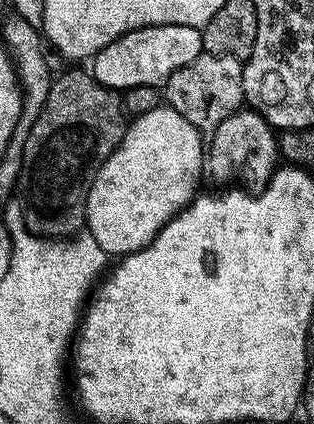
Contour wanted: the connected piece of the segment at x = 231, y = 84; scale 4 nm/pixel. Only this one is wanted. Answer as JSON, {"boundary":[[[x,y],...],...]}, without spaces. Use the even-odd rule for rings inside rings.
{"boundary":[[[200,52],[192,61],[185,62],[183,67],[172,70],[163,81],[163,97],[169,108],[179,111],[191,127],[195,127],[202,135],[212,135],[227,119],[227,115],[242,108],[243,95],[243,61],[231,55],[211,55]]]}

